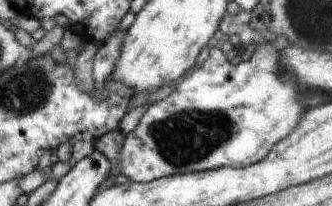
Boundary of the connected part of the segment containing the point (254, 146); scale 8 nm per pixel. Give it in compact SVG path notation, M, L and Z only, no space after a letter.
M265 42L263 46L253 45L253 56L247 62L240 62L238 65L231 64L220 50L219 46L210 49L210 56L198 70L194 70L192 74L184 76L177 81L176 90L172 94L168 94L166 98L162 98L159 102L150 103L150 107L140 118L138 126L129 134L125 134L126 140L122 144L120 150L120 168L122 169L121 175L130 179L132 183L148 183L155 179L160 179L168 176L198 173L201 171L208 171L213 169L220 169L223 167L231 167L232 169L245 168L255 163L261 162L272 151L272 148L280 141L283 140L290 132L295 130L300 118L306 112L306 107L303 106L303 99L299 98L299 91L295 84L295 79L288 75L279 64L279 52L274 49L270 43Z

